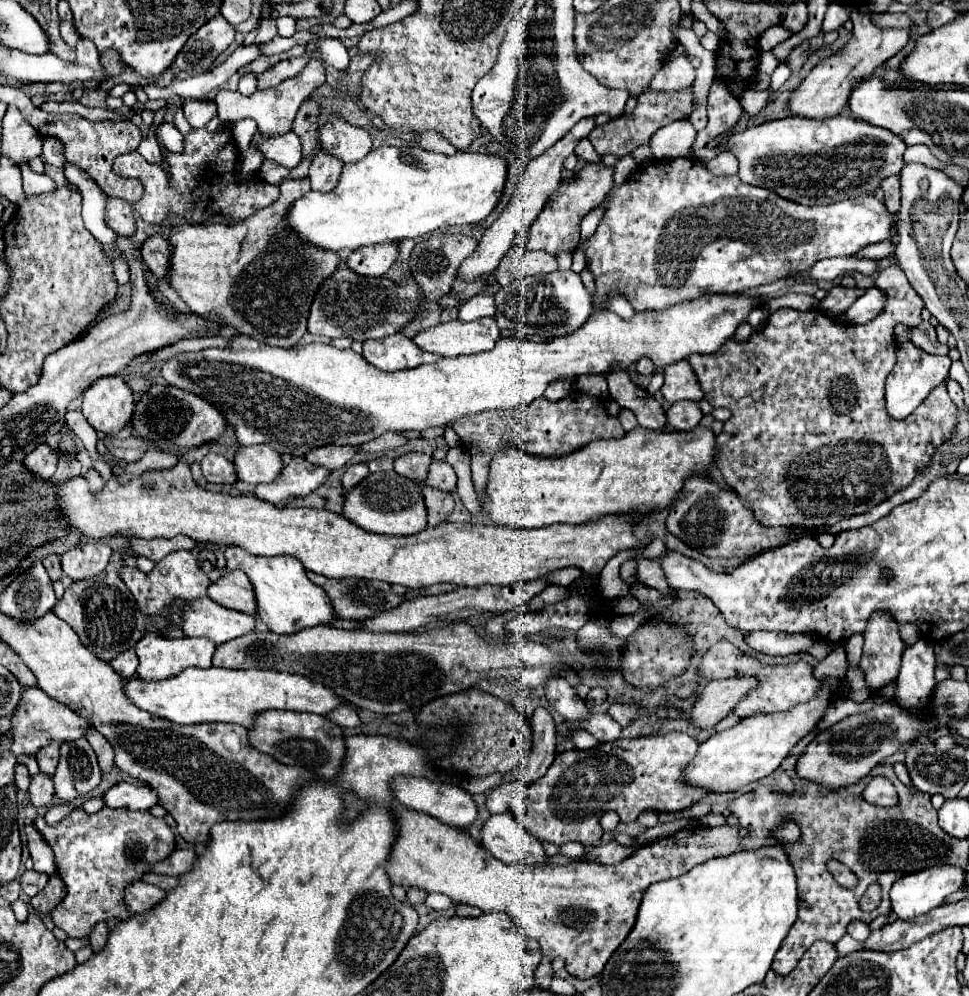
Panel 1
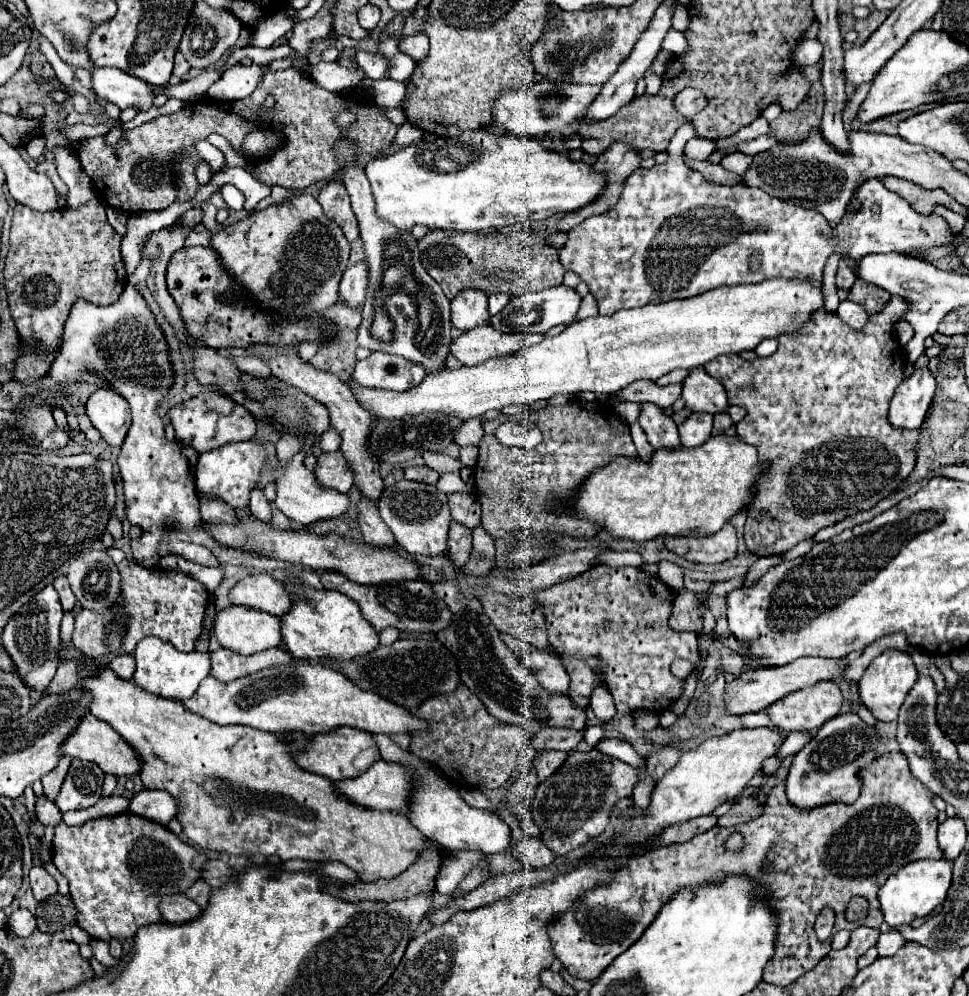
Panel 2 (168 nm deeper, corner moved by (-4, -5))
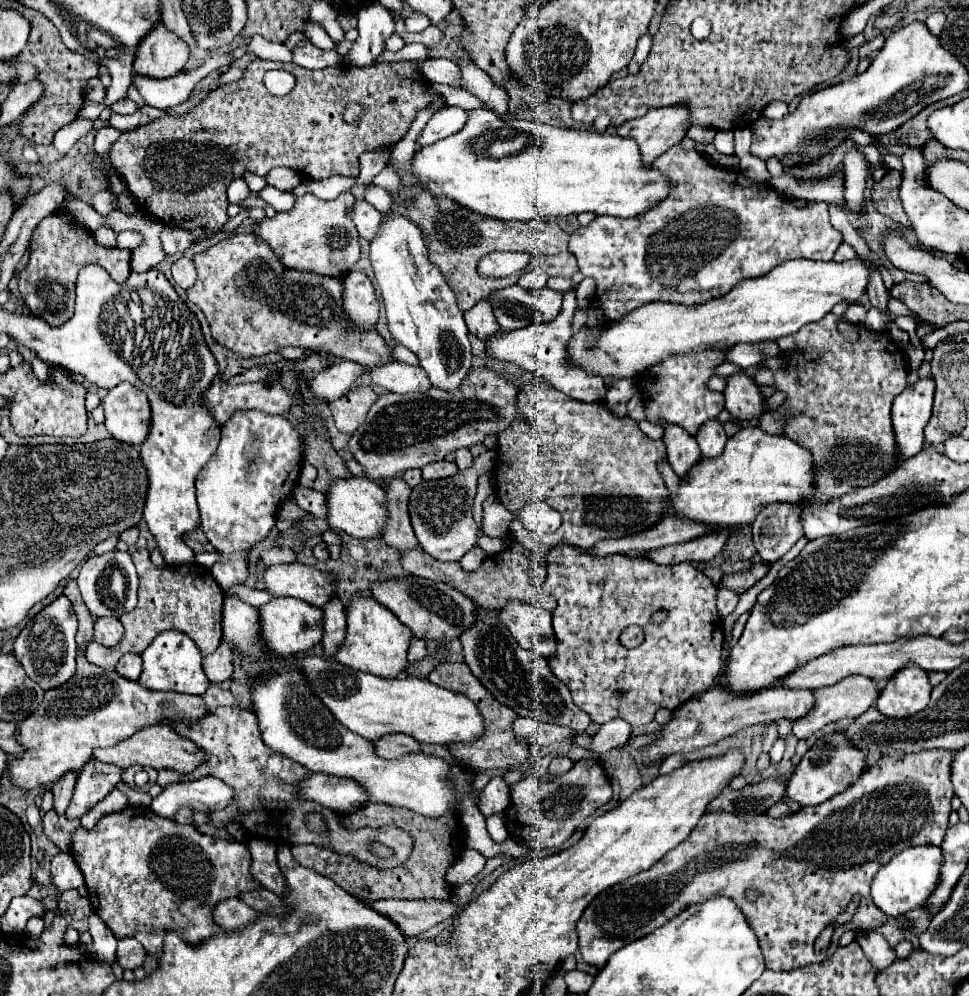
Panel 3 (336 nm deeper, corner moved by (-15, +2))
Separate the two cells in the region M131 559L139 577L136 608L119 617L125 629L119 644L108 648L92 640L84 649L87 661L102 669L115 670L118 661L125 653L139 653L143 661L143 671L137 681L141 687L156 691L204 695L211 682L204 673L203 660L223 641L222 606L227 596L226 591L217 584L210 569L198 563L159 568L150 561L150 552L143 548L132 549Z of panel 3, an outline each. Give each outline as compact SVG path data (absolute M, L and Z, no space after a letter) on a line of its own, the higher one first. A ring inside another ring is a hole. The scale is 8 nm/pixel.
M143 548L132 549L131 559L139 577L136 608L119 617L125 629L119 644L108 648L92 640L84 649L87 661L102 669L115 670L125 653L141 654L165 630L183 631L201 654L213 653L223 641L222 606L227 593L217 584L210 569L198 563L159 568L150 561L150 552Z
M165 630L153 639L152 643L141 653L143 671L137 679L141 687L156 691L175 692L180 694L204 695L211 682L204 673L200 648L183 631Z

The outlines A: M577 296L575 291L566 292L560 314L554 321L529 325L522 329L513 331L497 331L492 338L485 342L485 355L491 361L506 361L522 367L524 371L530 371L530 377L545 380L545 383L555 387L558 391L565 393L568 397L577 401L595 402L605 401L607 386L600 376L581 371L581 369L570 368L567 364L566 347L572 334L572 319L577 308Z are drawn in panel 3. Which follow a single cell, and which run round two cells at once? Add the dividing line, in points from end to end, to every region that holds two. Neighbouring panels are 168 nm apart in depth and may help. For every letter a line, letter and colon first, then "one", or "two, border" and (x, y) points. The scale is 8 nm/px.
A: one

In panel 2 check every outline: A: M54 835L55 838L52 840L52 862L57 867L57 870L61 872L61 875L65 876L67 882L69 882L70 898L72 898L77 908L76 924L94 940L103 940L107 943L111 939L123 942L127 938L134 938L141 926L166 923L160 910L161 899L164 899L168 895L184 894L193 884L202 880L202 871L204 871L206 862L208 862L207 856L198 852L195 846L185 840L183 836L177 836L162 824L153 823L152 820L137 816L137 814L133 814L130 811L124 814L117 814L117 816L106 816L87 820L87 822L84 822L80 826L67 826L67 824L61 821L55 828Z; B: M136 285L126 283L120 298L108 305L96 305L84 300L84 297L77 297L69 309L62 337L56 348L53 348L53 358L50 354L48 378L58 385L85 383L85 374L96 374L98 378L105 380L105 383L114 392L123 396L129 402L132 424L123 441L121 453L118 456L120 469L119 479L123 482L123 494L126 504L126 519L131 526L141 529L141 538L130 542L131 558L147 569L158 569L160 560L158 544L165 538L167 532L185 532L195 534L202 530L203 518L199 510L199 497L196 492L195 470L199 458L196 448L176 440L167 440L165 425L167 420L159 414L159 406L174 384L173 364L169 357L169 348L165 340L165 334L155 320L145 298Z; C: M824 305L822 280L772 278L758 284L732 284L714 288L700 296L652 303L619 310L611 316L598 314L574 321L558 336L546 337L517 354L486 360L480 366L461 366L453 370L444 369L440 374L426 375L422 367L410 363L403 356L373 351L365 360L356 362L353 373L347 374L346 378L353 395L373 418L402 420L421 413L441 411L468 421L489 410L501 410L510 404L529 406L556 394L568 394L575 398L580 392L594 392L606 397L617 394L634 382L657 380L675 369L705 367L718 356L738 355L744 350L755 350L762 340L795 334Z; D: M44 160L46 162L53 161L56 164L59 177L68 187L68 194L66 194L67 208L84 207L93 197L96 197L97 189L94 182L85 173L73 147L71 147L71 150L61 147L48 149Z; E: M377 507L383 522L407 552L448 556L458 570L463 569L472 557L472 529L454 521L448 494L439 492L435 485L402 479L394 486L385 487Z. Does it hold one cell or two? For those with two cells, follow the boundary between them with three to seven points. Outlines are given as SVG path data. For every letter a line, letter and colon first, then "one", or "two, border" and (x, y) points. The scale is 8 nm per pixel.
A: one
B: one
C: two, border (351, 374), (351, 377), (362, 386), (395, 391), (405, 391), (415, 386), (425, 374)
D: one
E: two, border (454, 521), (448, 529), (447, 555)

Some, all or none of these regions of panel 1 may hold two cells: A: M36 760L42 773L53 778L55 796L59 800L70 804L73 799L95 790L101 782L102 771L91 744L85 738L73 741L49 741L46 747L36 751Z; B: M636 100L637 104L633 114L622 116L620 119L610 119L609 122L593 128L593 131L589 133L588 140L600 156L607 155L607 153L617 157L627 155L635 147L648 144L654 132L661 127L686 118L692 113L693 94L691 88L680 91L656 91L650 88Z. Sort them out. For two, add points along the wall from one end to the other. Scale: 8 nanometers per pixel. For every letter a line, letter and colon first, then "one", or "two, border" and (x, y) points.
A: two, border (61, 743), (57, 759), (53, 775)
B: one

